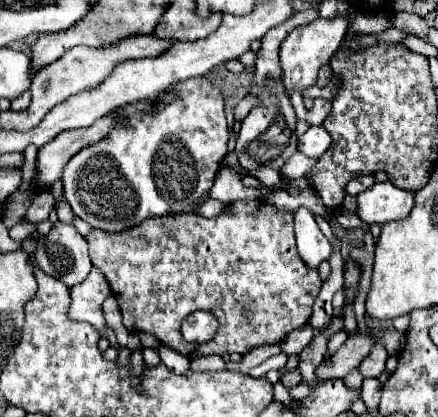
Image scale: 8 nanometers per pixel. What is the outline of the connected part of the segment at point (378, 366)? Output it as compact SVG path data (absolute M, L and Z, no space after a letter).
M376 344L374 350L368 354L368 358L364 358L358 366L358 370L362 370L364 378L376 378L378 374L384 372L384 362L388 358L388 352L384 350L382 344Z

